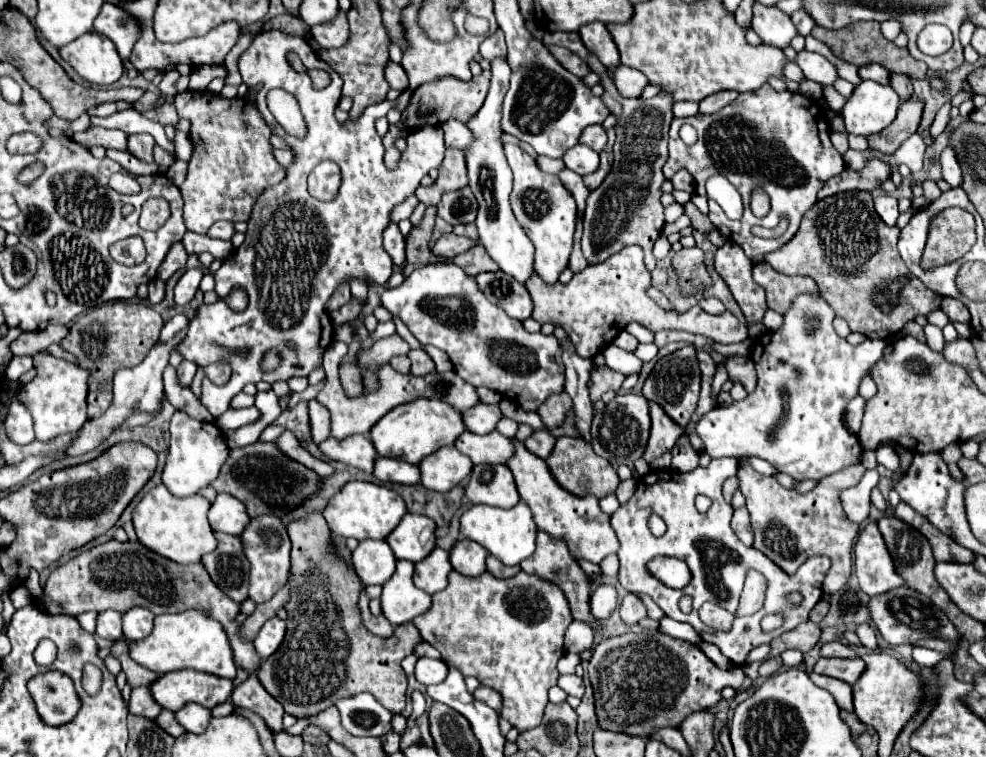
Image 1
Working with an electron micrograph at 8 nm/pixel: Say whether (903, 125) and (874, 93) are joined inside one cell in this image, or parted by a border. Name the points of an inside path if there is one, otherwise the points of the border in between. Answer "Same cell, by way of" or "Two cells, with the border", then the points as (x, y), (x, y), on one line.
Two cells, with the border (867, 137), (874, 134), (879, 134), (880, 132), (882, 132), (882, 130), (885, 130), (896, 119), (901, 102)

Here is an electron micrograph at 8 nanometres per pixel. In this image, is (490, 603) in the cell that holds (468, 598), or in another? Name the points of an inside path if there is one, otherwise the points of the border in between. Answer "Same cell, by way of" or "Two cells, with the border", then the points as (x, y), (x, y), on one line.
Same cell, by way of (482, 599), (489, 608)

